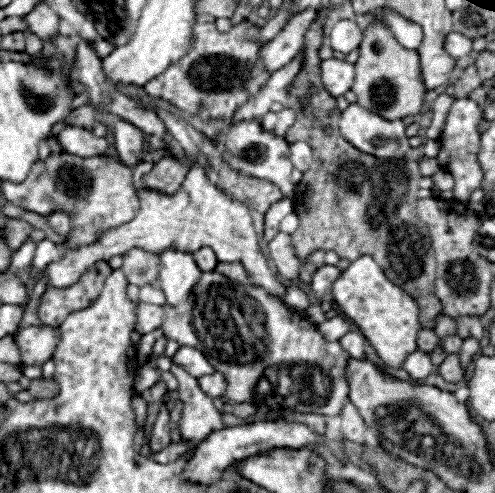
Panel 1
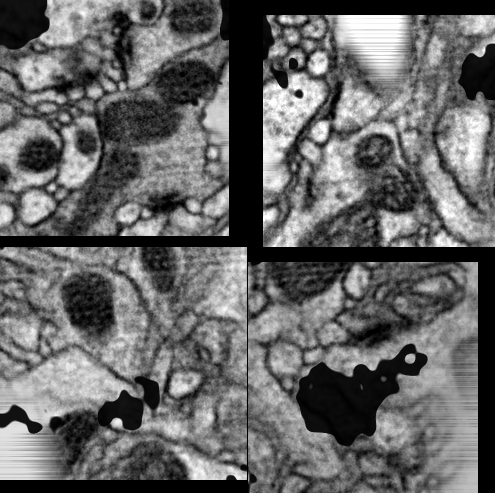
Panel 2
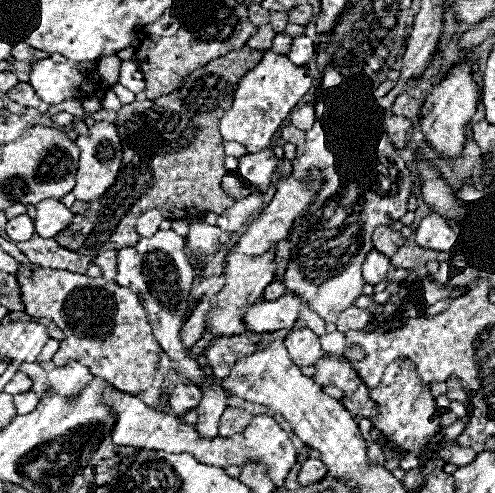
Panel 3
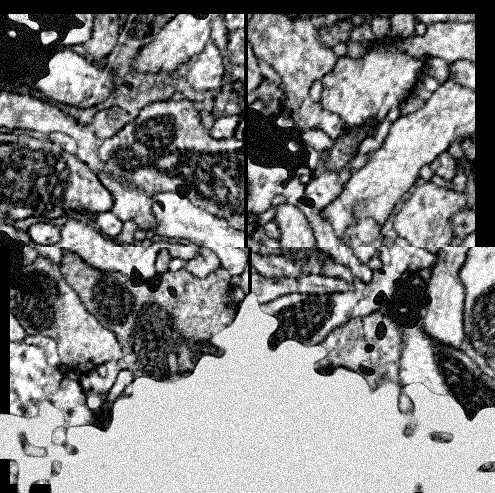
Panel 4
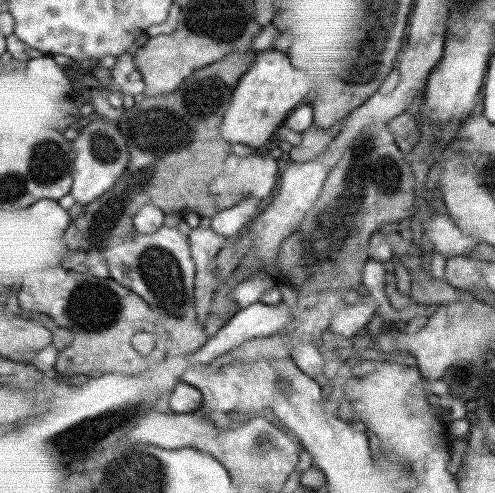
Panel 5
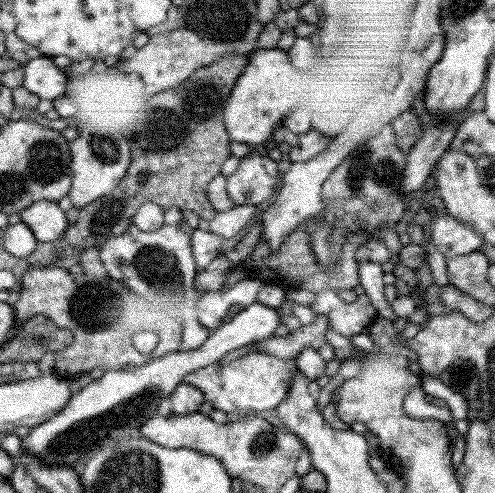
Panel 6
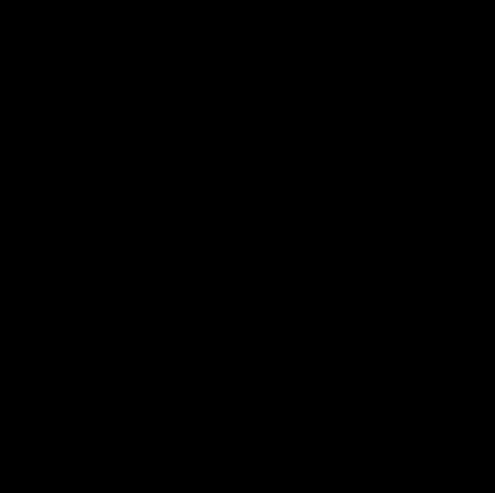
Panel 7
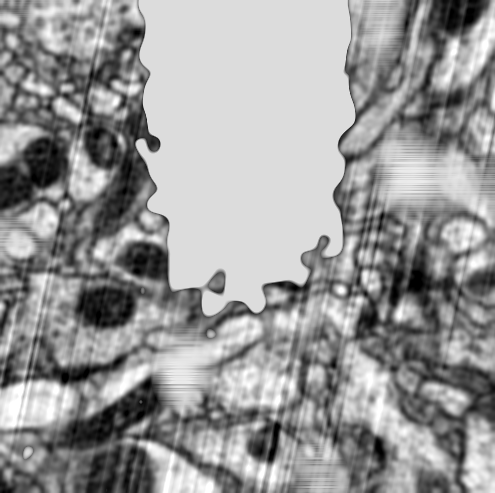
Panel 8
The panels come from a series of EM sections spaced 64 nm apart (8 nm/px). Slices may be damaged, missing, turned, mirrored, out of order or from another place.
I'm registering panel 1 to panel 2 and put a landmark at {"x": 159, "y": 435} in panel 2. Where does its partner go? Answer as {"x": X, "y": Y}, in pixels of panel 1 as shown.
{"x": 84, "y": 98}

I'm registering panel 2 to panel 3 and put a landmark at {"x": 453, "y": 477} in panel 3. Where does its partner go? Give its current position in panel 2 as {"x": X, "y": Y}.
{"x": 435, "y": 492}

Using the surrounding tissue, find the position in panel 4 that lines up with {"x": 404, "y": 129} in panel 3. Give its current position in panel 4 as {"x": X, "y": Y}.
{"x": 107, "y": 121}

